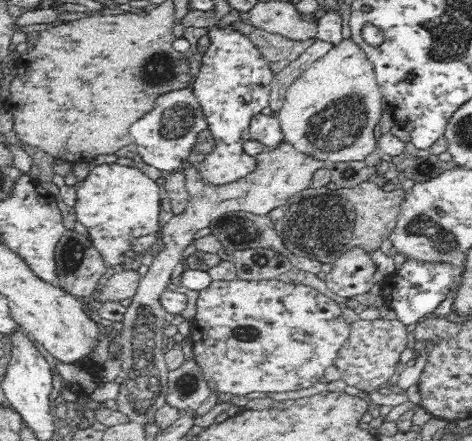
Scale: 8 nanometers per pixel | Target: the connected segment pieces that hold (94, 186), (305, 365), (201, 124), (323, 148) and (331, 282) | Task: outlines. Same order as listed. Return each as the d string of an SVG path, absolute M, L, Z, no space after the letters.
M117 163L100 164L90 170L85 180L75 184L77 200L73 209L78 222L88 228L94 248L109 266L122 264L126 250L139 236L160 232L159 212L162 186L140 172L137 167Z
M234 279L231 281L212 281L204 290L199 291L196 301L196 312L191 320L191 343L193 359L196 365L200 367L206 383L211 390L218 390L221 398L228 398L230 396L245 396L252 392L262 393L282 393L290 392L291 390L300 390L310 388L312 384L320 382L326 368L334 365L334 361L338 356L338 351L342 345L348 340L349 330L351 325L348 324L342 317L342 309L338 306L336 301L326 298L326 295L320 293L310 286L287 283L285 280L266 279L259 281L249 281L242 279Z
M190 87L168 92L166 96L156 98L153 104L154 108L148 114L130 125L129 133L136 143L137 153L146 164L158 168L162 173L182 171L188 164L186 158L198 142L196 136L208 128L202 105Z
M352 38L342 40L327 54L314 61L286 90L282 107L277 110L284 142L327 164L336 161L363 161L376 147L374 127L382 118L382 93L373 64Z
M354 246L334 260L331 271L325 276L326 284L332 292L350 298L371 290L376 270L370 253Z

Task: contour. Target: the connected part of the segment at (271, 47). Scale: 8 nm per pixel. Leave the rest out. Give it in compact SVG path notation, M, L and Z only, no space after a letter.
M236 20L230 25L241 34L244 34L252 41L263 54L263 57L272 67L273 74L278 74L283 68L286 68L290 62L296 60L300 54L304 54L315 39L294 41L278 34L261 30L246 22L246 20Z

